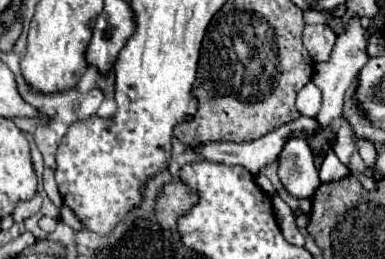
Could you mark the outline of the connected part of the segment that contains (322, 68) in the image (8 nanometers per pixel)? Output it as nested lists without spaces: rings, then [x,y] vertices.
[[[351,19],[349,21],[349,27],[345,29],[343,35],[337,37],[337,43],[335,43],[335,49],[331,53],[331,59],[327,63],[317,63],[315,65],[315,71],[313,71],[313,83],[321,89],[323,93],[323,105],[321,105],[321,111],[319,115],[315,117],[317,119],[317,125],[321,131],[323,127],[327,127],[333,119],[341,117],[343,113],[343,103],[345,103],[345,93],[347,89],[351,87],[353,79],[359,75],[361,67],[369,61],[369,55],[365,51],[367,47],[367,39],[365,39],[365,29],[361,27],[361,23],[357,19]]]

